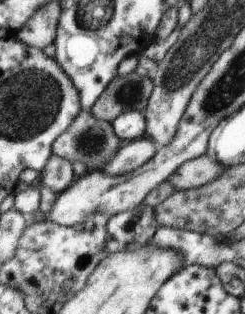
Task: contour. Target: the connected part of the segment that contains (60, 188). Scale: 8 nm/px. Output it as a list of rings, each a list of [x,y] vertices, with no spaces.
[[[53,154],[45,165],[45,168],[41,171],[37,184],[46,186],[59,195],[69,190],[69,187],[74,185],[75,181],[76,176],[72,163],[67,161],[66,158],[61,158]]]

